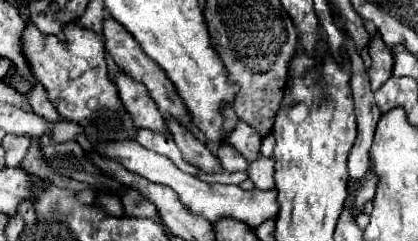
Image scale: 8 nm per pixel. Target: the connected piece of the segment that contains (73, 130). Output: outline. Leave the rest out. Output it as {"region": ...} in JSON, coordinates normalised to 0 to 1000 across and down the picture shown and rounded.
{"region":[[[148,494],[144,510],[124,519],[124,568],[134,585],[163,585],[163,577],[182,577],[191,552],[201,552],[201,535],[187,519],[187,510],[172,510],[172,502],[158,502]]]}

